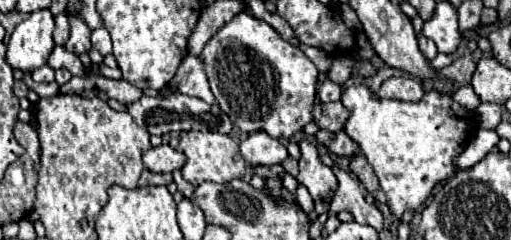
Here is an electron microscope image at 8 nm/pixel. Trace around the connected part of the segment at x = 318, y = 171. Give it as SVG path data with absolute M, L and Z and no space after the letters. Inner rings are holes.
M300 141L300 151L302 151L302 159L300 159L298 181L310 191L314 201L332 201L338 189L336 175L332 173L330 167L320 163L314 143Z

